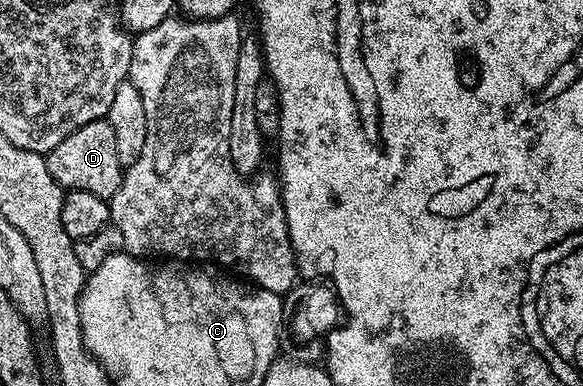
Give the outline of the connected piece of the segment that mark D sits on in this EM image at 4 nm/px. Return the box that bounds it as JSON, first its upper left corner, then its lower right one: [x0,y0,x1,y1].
[45,118,124,200]

